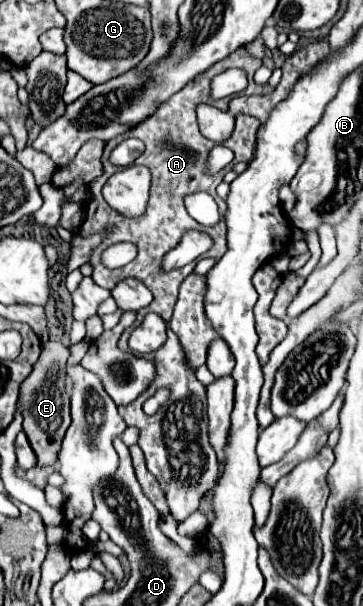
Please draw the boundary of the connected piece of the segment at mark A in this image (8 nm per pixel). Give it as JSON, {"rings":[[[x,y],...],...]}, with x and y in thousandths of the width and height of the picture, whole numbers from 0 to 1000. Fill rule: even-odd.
{"rings":[[[656,79],[650,86],[639,86],[634,92],[623,92],[612,102],[595,102],[590,109],[579,109],[579,116],[545,122],[545,129],[534,129],[534,135],[518,135],[490,155],[479,155],[479,162],[463,162],[452,168],[452,175],[424,185],[413,195],[402,195],[397,201],[386,201],[375,211],[364,211],[358,218],[347,218],[336,228],[380,228],[402,238],[397,254],[375,264],[375,271],[402,274],[419,284],[419,314],[413,314],[413,333],[402,340],[402,353],[386,360],[342,360],[325,350],[314,350],[292,330],[281,327],[281,314],[275,314],[275,294],[264,294],[248,304],[248,327],[231,333],[237,343],[237,363],[220,376],[220,386],[259,386],[259,376],[270,376],[264,383],[287,383],[287,396],[275,403],[275,409],[264,409],[264,416],[253,419],[253,436],[259,436],[259,465],[281,475],[303,479],[303,459],[386,459],[397,462],[413,479],[424,482],[424,498],[413,502],[408,515],[430,515],[441,518],[441,525],[452,531],[468,531],[474,525],[474,512],[490,492],[490,472],[501,469],[501,462],[534,446],[534,432],[501,442],[479,442],[452,449],[446,446],[446,426],[496,403],[507,383],[551,376],[540,370],[540,363],[529,356],[518,356],[512,343],[507,343],[507,323],[512,320],[534,320],[534,317],[573,317],[579,323],[590,323],[590,330],[601,333],[601,343],[617,350],[623,347],[623,333],[595,320],[595,307],[612,300],[617,284],[606,290],[567,290],[562,277],[567,277],[567,261],[573,251],[584,248],[590,234],[579,234],[573,228],[562,228],[545,215],[545,201],[540,201],[540,175],[545,172],[584,172],[606,182],[628,182],[628,162],[623,165],[584,165],[579,162],[579,135],[595,122],[628,116],[628,112],[667,112],[683,122],[683,145],[667,155],[744,155],[749,149],[733,142],[716,142],[700,135],[700,119],[722,109],[722,99],[694,96],[689,89],[678,89],[672,79]],[[325,399],[364,399],[380,409],[380,422],[347,436],[342,442],[320,442],[303,446],[292,439],[275,436],[275,416],[287,416],[298,406],[325,403]]]}

